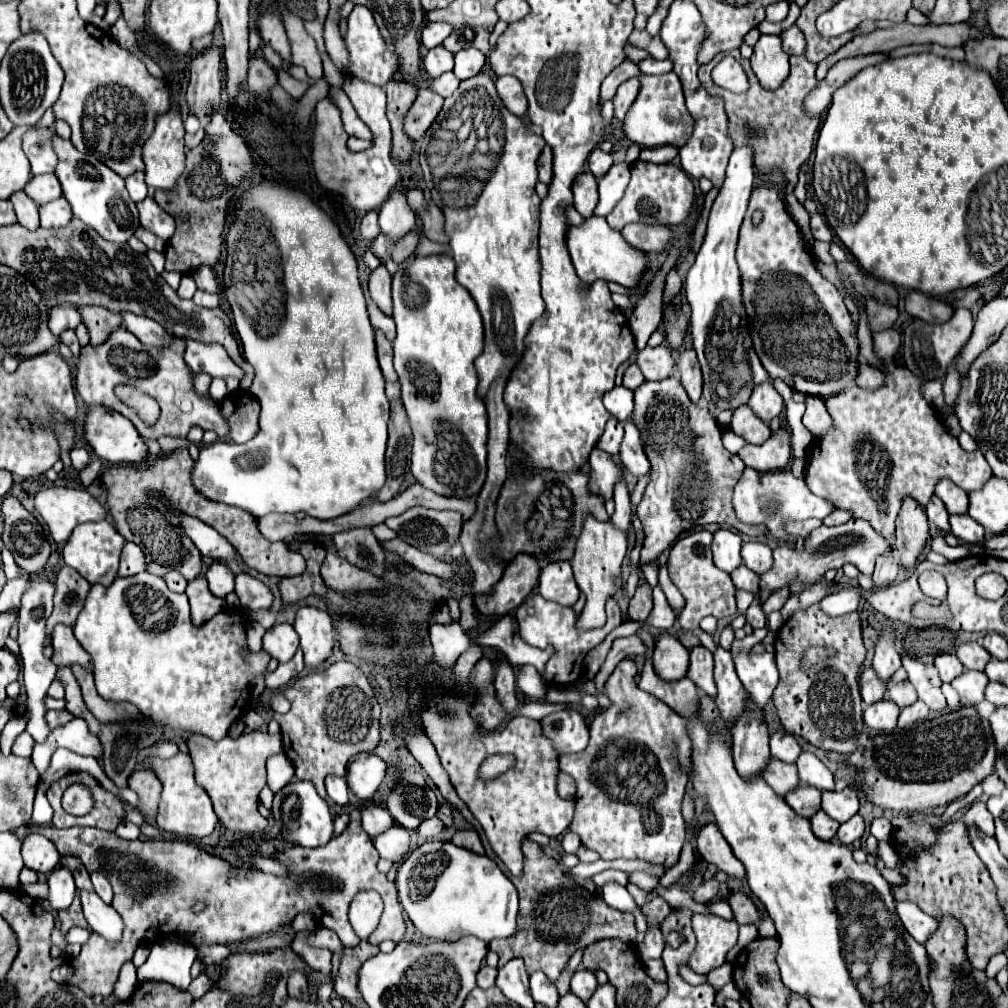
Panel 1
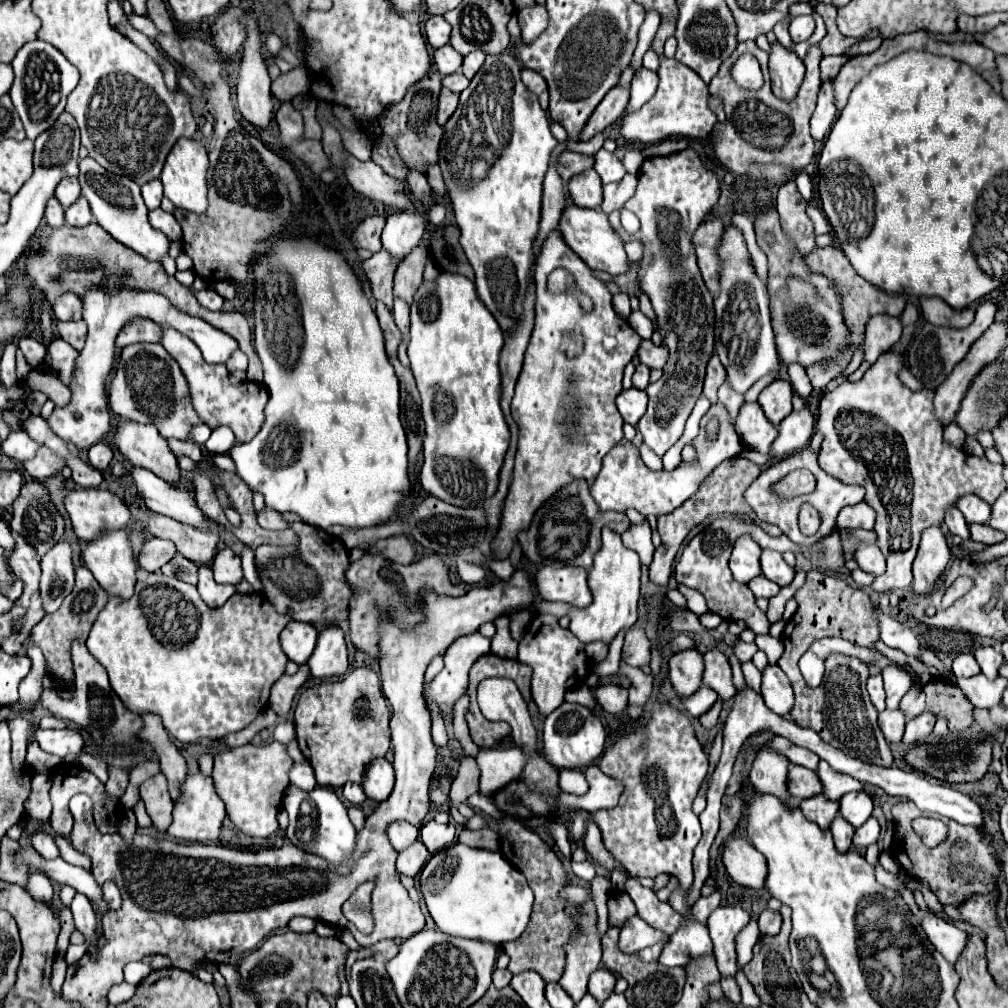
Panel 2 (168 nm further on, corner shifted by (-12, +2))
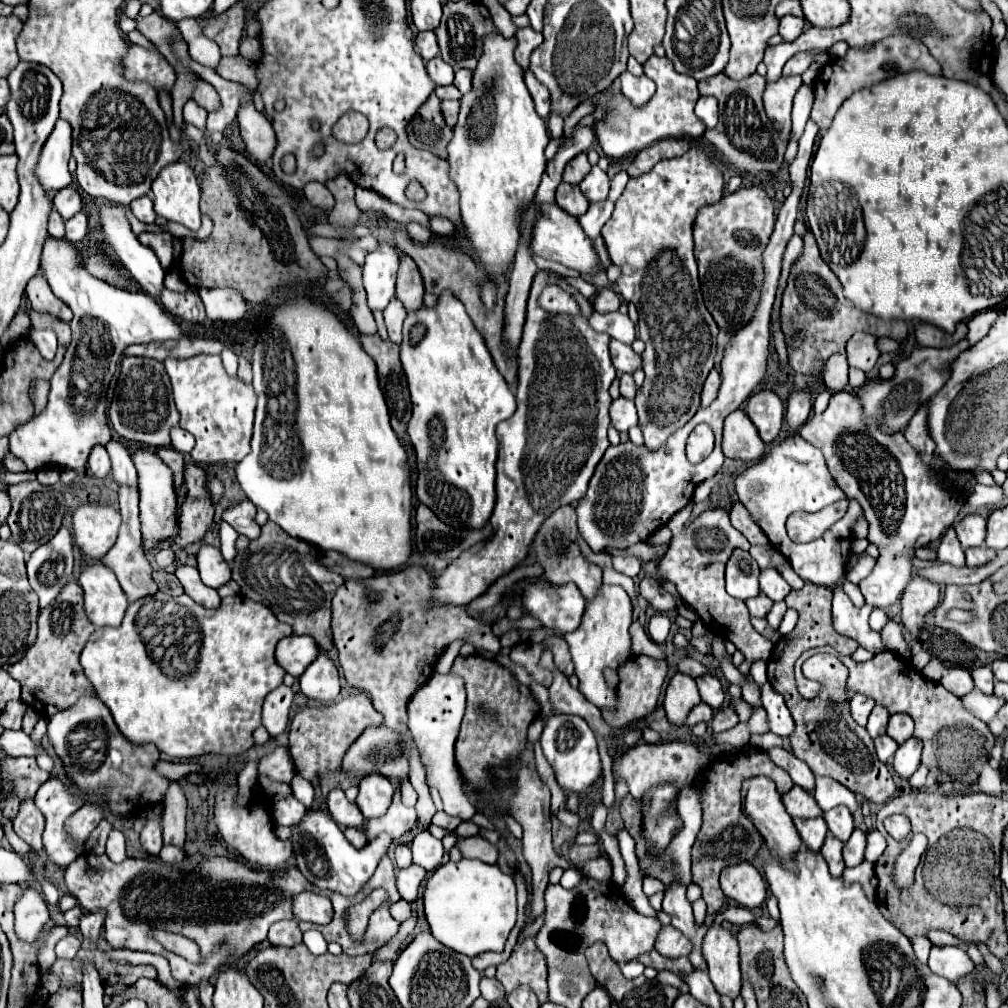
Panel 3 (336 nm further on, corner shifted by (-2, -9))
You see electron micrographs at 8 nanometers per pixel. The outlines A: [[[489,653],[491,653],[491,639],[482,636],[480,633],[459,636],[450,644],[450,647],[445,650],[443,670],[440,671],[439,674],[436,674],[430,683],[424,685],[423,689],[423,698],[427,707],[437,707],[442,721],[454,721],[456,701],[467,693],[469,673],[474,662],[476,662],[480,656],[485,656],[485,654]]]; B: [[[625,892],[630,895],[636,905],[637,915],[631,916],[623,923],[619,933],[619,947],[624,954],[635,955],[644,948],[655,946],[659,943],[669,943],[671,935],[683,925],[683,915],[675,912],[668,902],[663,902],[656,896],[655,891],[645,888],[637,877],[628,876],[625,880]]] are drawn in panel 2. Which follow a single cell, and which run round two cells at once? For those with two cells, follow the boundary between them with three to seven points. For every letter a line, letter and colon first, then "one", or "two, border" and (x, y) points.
A: one
B: two, border (637, 915), (656, 929), (660, 929), (670, 935)

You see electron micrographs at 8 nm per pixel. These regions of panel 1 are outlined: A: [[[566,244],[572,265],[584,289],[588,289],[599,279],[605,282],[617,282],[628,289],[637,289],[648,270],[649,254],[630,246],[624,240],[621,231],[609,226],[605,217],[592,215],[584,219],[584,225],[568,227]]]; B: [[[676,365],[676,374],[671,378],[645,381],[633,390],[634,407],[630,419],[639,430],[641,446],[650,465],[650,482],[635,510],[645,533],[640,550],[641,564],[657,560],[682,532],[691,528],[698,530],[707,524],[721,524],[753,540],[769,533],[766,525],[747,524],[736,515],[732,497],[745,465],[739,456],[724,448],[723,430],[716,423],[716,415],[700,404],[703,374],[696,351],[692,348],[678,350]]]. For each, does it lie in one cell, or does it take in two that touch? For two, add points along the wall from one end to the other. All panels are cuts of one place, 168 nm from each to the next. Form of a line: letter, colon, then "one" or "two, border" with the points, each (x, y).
A: one
B: two, border (676, 374), (680, 378), (681, 385), (687, 395), (693, 401), (699, 403)

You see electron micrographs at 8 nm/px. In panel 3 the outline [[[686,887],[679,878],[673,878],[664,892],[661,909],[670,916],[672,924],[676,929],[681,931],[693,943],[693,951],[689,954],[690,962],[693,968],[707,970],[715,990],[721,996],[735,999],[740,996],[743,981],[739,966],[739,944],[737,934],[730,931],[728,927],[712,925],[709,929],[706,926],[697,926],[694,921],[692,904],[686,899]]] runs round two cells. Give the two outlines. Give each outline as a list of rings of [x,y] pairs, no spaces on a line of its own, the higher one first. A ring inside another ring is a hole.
[[[673,878],[664,892],[661,909],[672,919],[671,925],[687,935],[693,943],[693,951],[689,954],[693,968],[707,970],[707,963],[701,952],[703,935],[706,934],[707,927],[695,924],[692,904],[686,899],[686,887],[679,878]]]
[[[713,924],[703,935],[701,952],[707,963],[707,974],[718,994],[731,999],[740,996],[743,981],[737,934],[728,927]]]

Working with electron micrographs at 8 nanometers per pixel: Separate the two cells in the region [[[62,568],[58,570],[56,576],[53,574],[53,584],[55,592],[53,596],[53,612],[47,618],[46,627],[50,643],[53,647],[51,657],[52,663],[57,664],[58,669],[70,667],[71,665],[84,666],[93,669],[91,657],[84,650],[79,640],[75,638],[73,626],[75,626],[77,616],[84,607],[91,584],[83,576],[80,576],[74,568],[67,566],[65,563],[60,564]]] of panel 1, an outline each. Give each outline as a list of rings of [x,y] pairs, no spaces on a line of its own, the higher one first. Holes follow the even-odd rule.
[[[65,563],[60,564],[56,576],[53,574],[55,592],[53,596],[53,612],[47,618],[46,627],[49,638],[55,624],[75,626],[77,616],[84,607],[91,584],[80,576],[74,568]]]
[[[55,624],[52,629],[50,643],[53,647],[52,663],[57,664],[58,669],[71,665],[84,666],[93,669],[91,657],[84,650],[79,640],[75,638],[73,627],[66,624]]]

